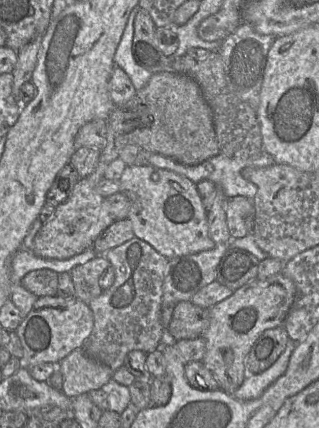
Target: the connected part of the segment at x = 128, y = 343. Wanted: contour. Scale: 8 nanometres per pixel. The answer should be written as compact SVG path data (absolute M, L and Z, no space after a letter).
M137 237L107 250L103 256L114 268L115 280L108 289L88 303L93 312L94 326L81 349L89 357L115 371L124 366L130 351L150 353L161 349L165 341L161 312L163 281L169 259Z

